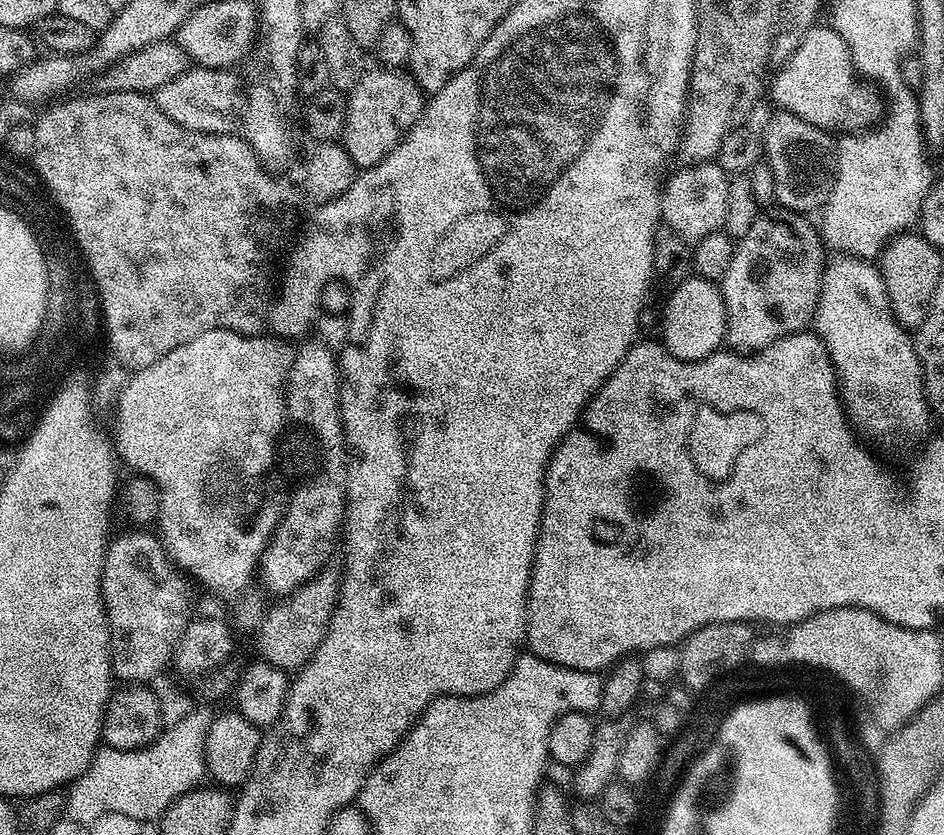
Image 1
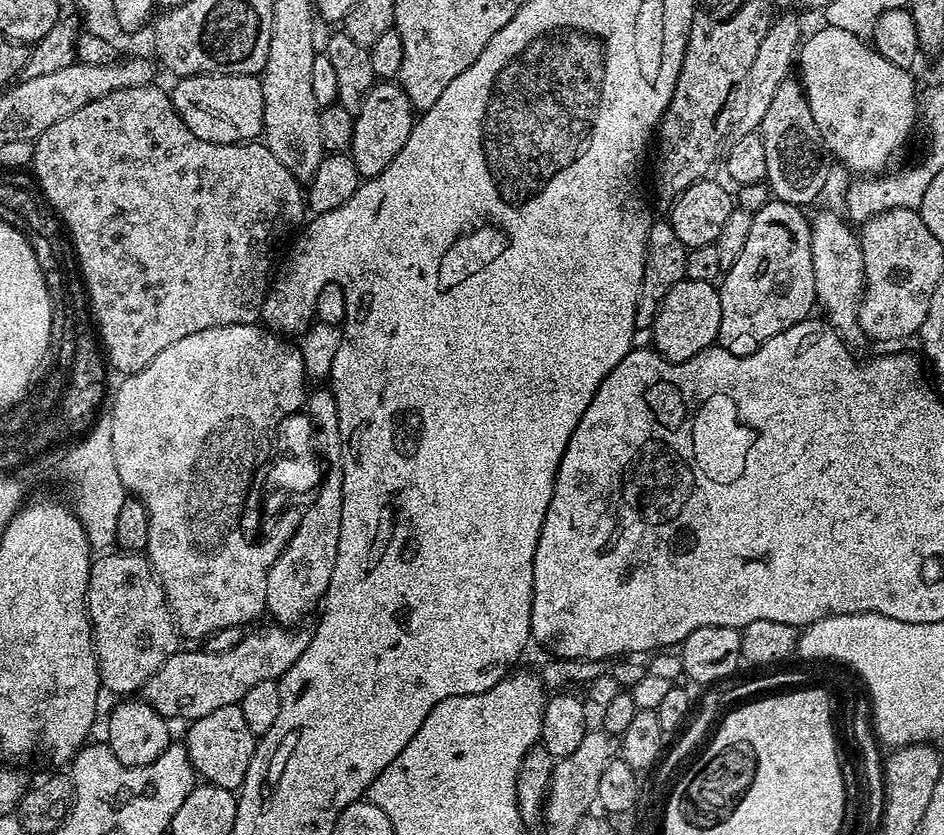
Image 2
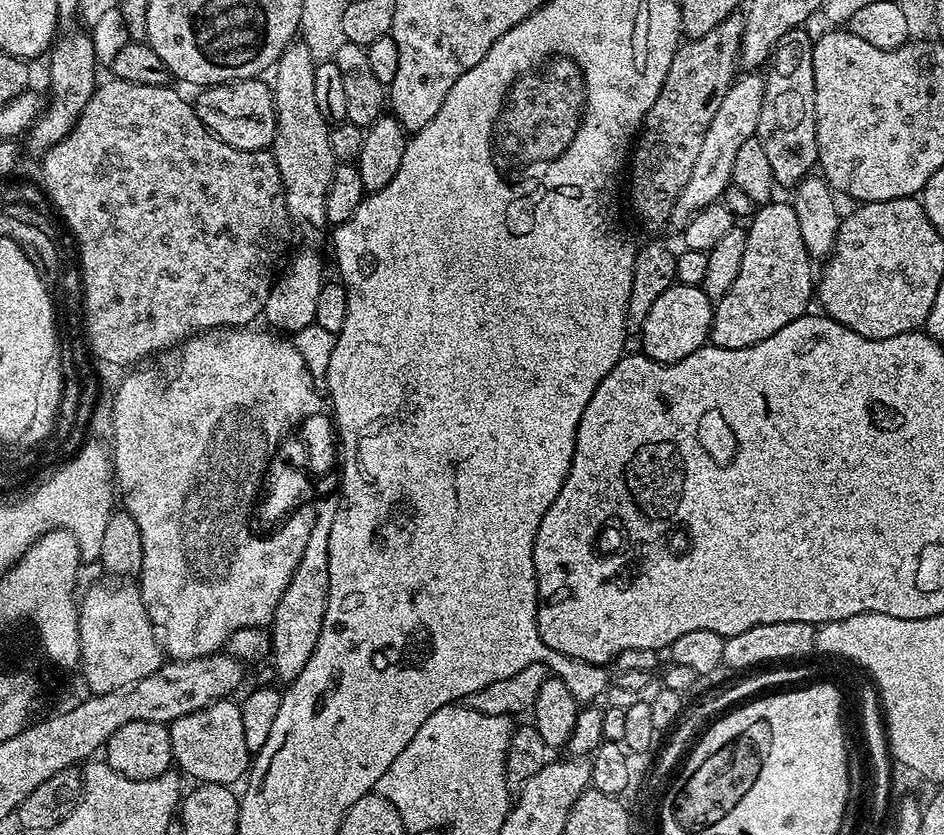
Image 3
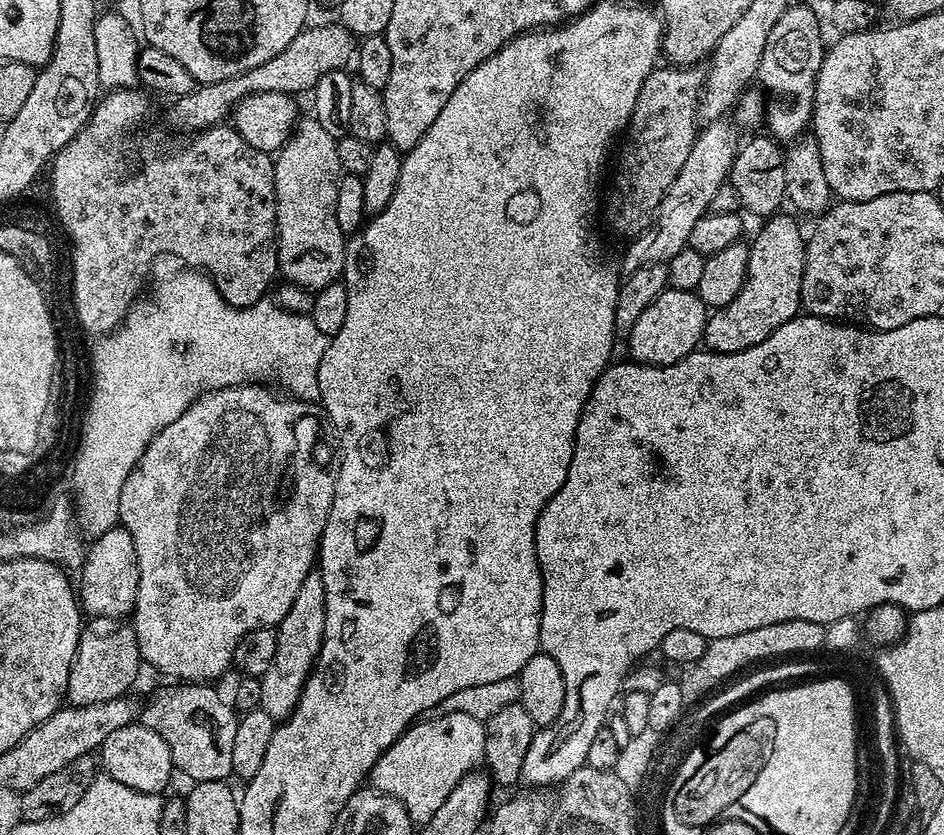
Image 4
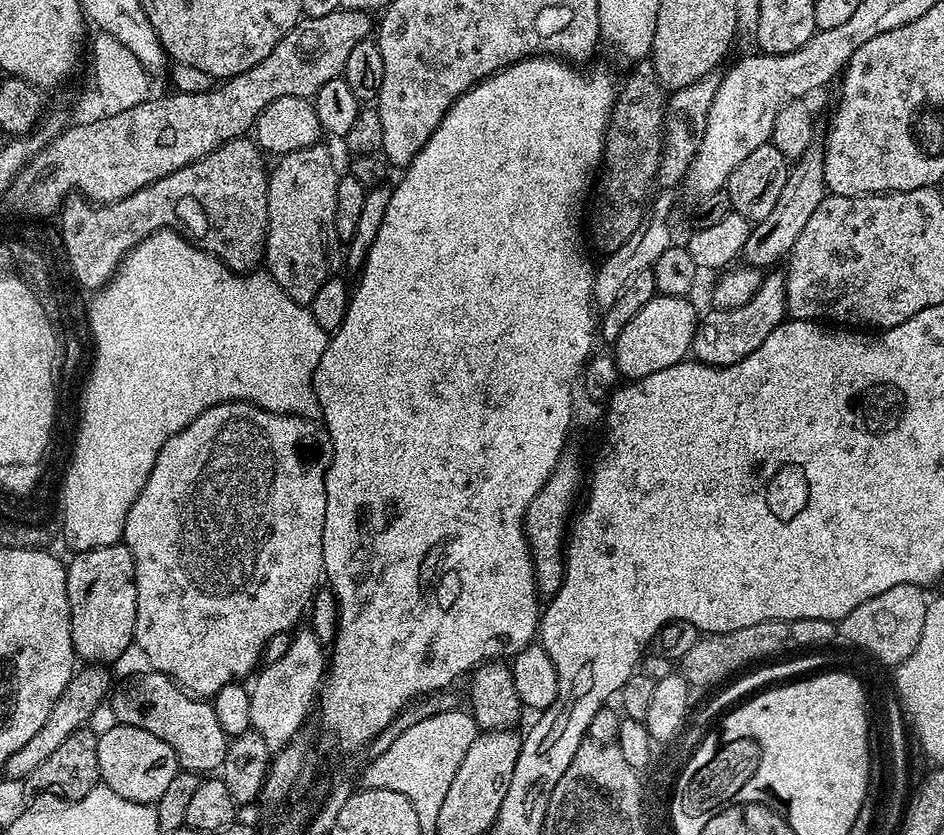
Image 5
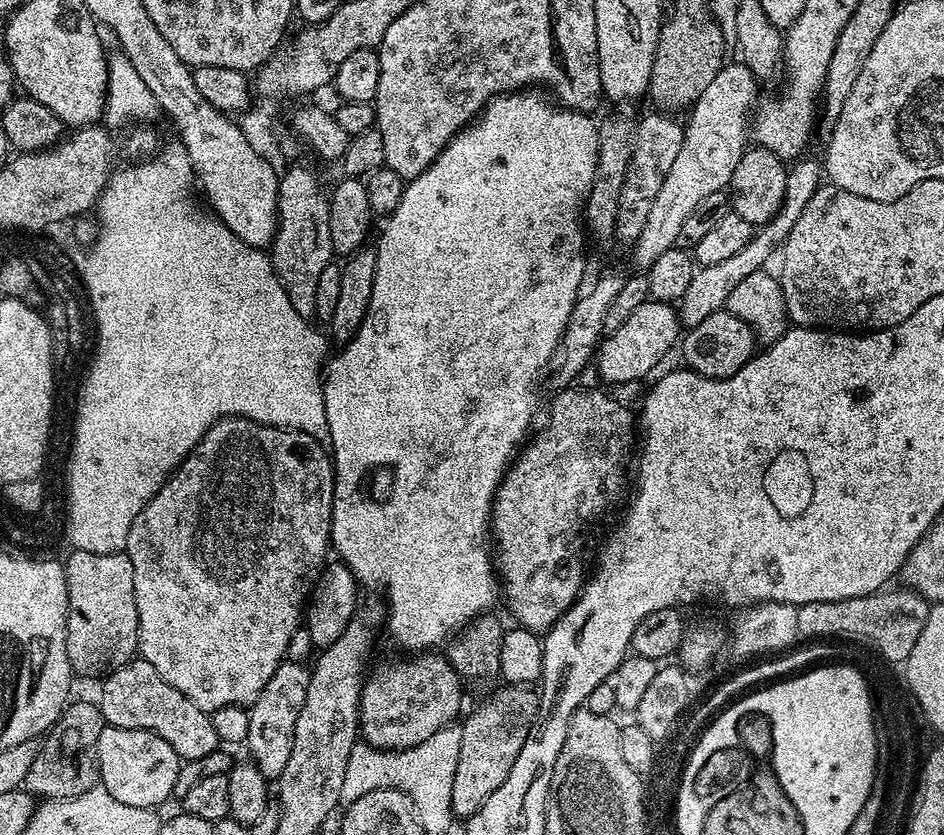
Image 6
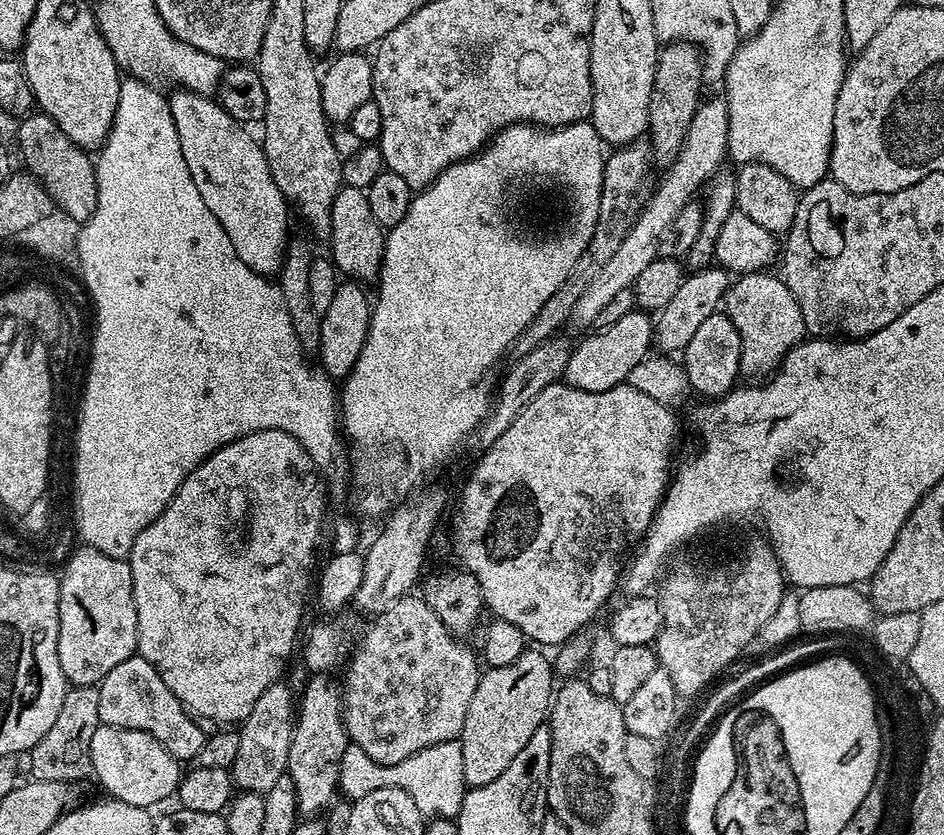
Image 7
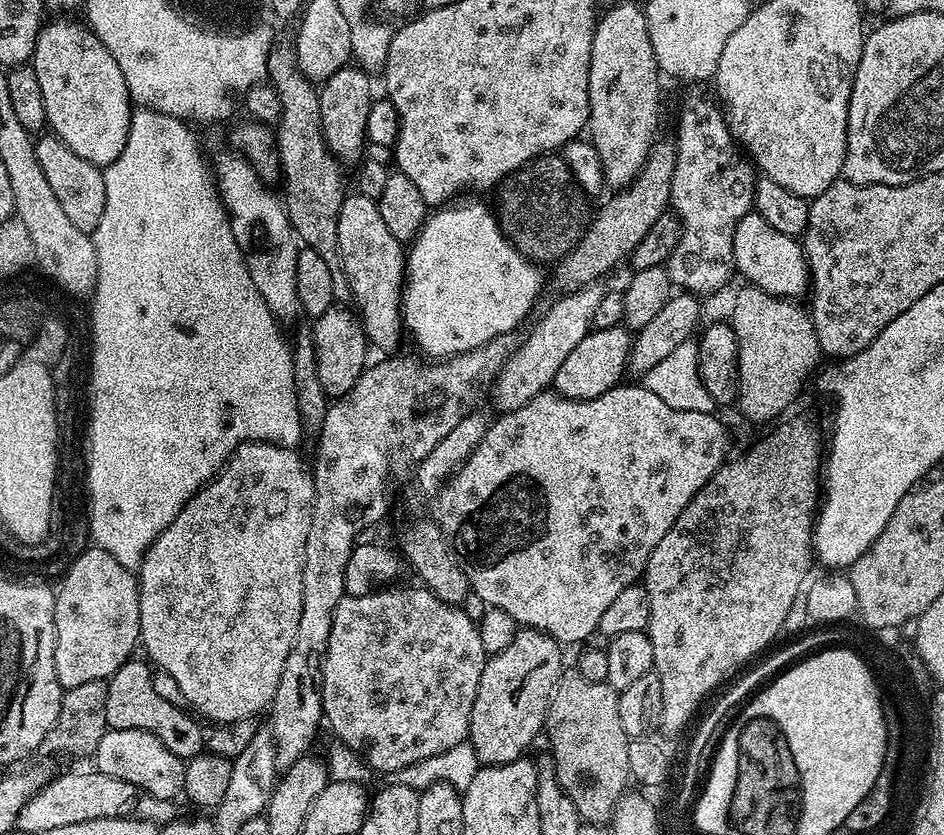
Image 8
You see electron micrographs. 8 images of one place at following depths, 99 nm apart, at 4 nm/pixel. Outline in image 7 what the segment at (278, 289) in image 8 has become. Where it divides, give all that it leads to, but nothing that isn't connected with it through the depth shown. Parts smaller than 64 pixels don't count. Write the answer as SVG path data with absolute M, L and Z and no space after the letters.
M187 90L173 92L176 93L168 96L168 105L170 114L174 114L174 130L178 130L182 158L186 158L190 178L194 178L198 194L202 194L202 202L222 222L234 254L259 276L275 277L284 265L284 253L290 243L290 204L270 174L261 141L252 137L245 125L230 118L219 99Z

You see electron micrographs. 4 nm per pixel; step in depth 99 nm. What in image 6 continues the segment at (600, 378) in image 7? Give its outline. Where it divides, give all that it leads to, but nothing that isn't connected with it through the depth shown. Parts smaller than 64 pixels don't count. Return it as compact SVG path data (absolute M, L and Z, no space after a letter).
M649 298L634 314L630 314L630 319L620 327L619 330L607 333L600 341L600 347L596 349L594 357L594 369L602 379L608 383L608 386L634 382L635 380L643 381L644 376L648 376L660 364L660 359L671 350L677 347L678 341L682 336L682 325L677 309L670 304L663 304L657 300Z

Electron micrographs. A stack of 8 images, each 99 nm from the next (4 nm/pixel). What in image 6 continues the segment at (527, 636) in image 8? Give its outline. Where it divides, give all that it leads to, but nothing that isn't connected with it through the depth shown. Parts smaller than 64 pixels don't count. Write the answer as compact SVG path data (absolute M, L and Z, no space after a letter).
M523 684L497 687L496 696L489 695L489 700L477 712L462 720L459 725L462 746L458 750L458 770L454 770L453 817L473 816L502 786L502 782L506 782L506 774L510 774L514 758L518 758L522 746L526 746L526 738L536 727L542 712L542 704L540 708L540 700L532 691L531 687Z

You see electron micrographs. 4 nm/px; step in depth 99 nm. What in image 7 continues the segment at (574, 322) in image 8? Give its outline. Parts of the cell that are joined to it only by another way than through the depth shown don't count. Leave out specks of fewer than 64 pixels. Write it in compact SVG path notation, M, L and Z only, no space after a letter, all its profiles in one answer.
M723 98L705 99L694 114L694 122L690 122L690 130L686 134L686 142L678 158L667 167L665 172L668 173L665 174L664 181L651 193L630 234L622 238L622 246L618 246L614 258L610 258L610 262L602 266L598 278L594 278L594 282L590 282L590 286L586 288L586 294L578 298L572 311L572 320L575 323L595 325L602 306L606 306L610 298L614 298L614 294L635 285L638 274L642 274L642 270L646 270L646 266L650 266L650 262L654 262L661 255L664 235L668 233L678 214L711 181L712 177L721 171L720 163L726 160L727 156L728 102Z

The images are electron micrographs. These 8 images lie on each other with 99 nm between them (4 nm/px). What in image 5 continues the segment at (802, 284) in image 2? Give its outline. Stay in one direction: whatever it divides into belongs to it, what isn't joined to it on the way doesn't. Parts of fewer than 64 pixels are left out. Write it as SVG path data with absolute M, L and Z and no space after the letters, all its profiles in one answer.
M769 275L766 286L760 287L750 302L737 308L712 310L708 317L701 319L696 326L692 339L691 355L702 364L713 364L715 368L725 368L734 362L742 362L746 354L754 354L762 342L779 324L786 319L786 301L784 299L784 276Z

